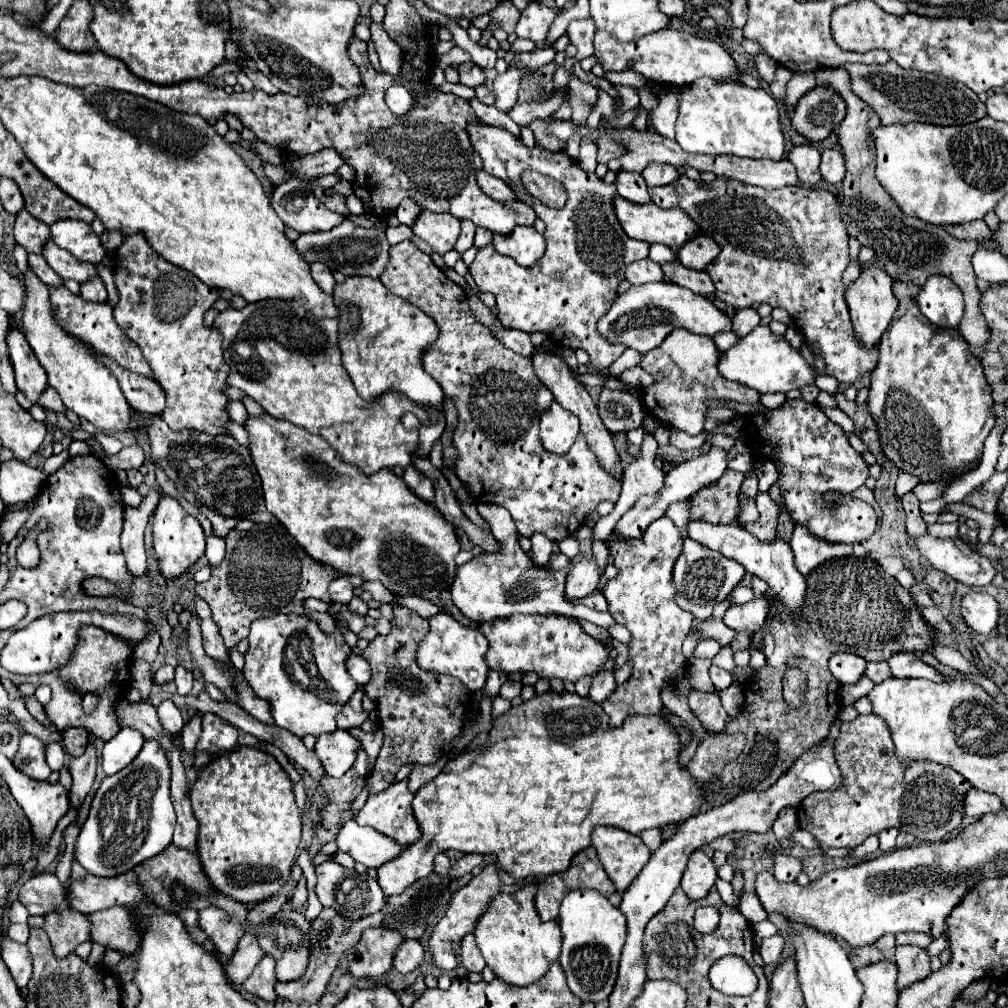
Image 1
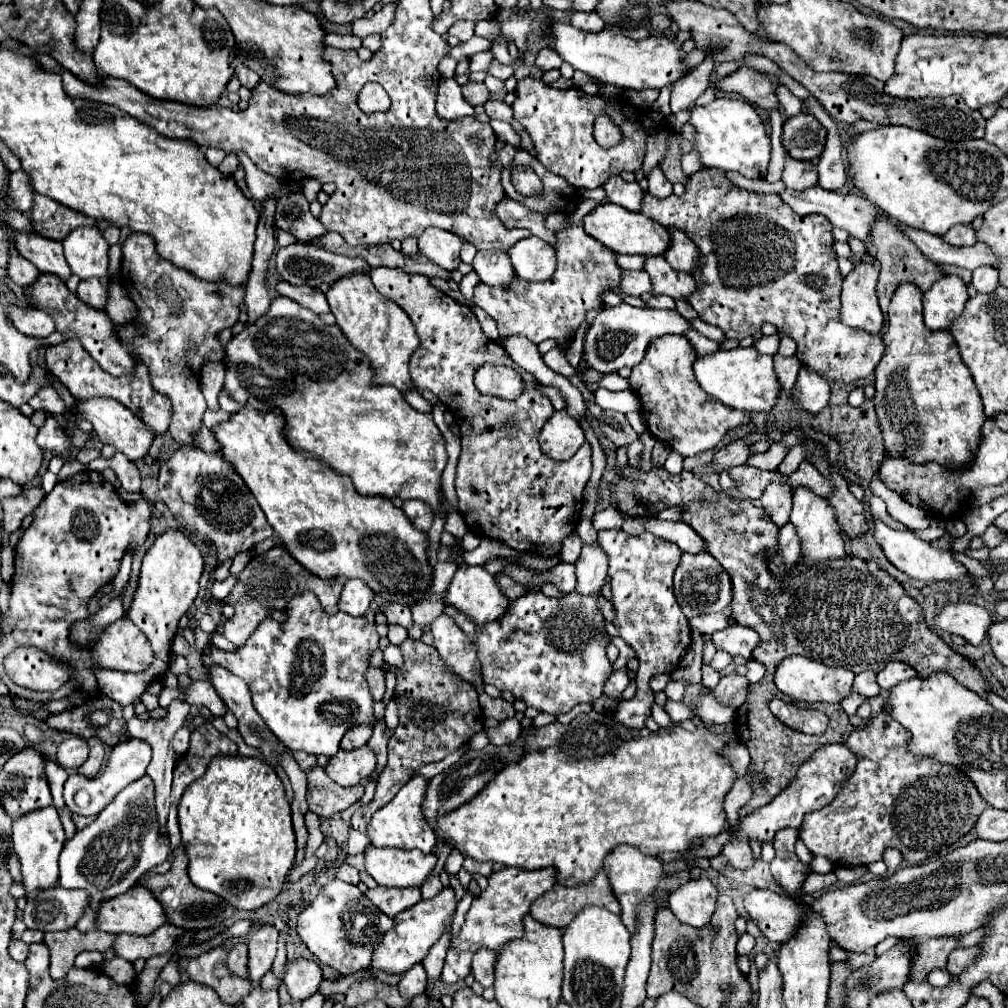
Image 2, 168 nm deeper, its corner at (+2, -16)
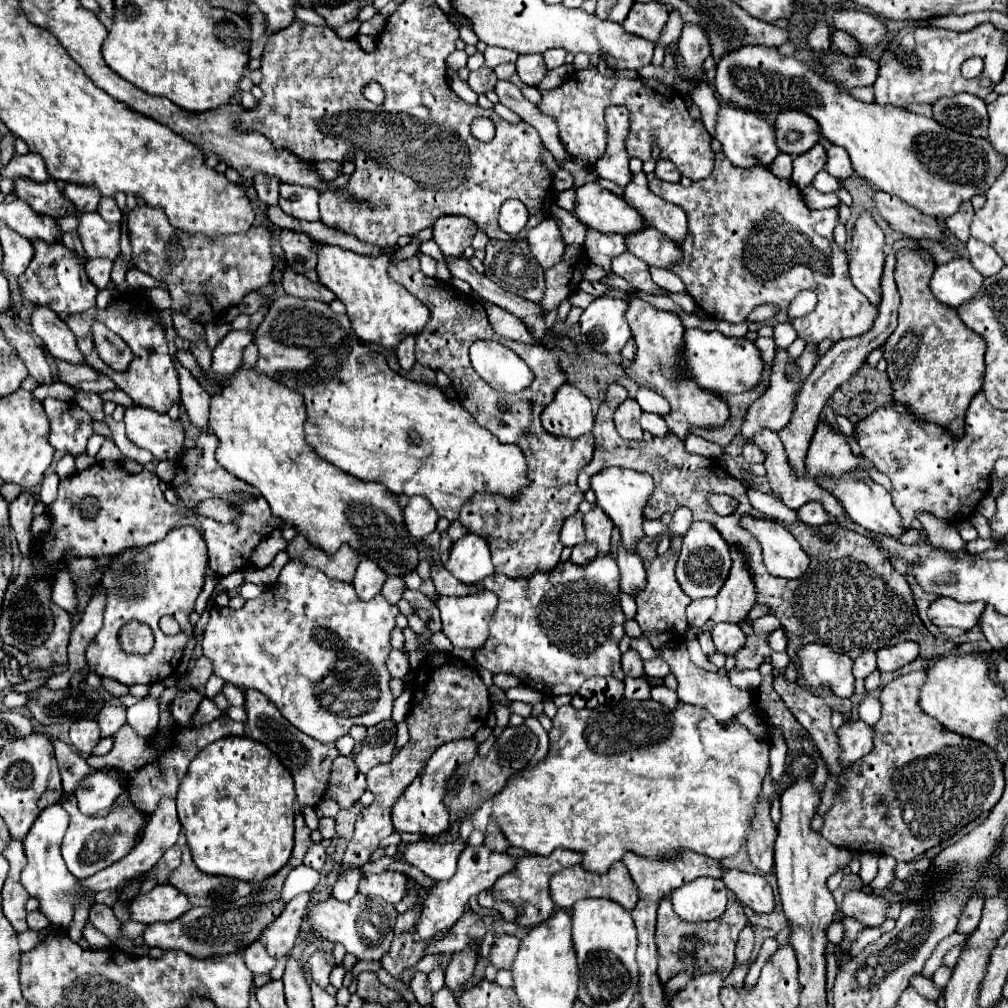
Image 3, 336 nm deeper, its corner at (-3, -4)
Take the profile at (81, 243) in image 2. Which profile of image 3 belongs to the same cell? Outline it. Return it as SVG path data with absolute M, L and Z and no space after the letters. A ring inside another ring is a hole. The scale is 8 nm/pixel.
M98 212L80 216L80 226L76 232L88 258L116 260L120 254L120 224L106 222Z

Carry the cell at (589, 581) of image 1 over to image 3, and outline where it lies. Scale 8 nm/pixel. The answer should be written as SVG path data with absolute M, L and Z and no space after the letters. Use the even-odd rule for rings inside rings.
M596 506L584 514L584 528L586 528L586 540L594 542L598 546L598 552L608 554L614 524L600 506Z

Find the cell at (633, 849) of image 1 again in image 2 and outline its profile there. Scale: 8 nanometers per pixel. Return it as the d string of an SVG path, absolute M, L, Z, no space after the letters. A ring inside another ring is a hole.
M619 846L615 848L613 852L609 852L605 856L605 862L603 862L603 870L609 878L609 884L611 884L611 890L615 894L615 898L619 900L621 904L621 920L623 924L627 926L629 932L635 930L635 906L641 902L641 900L647 900L651 898L657 890L669 890L673 892L675 888L679 888L681 884L685 884L691 874L689 872L679 872L671 878L667 878L663 874L663 862L659 862L655 856L647 856L647 854L641 854L637 848L631 848L631 846Z

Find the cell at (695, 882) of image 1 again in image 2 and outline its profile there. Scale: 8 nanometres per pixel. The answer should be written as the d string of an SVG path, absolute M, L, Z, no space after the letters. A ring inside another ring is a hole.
M707 876L691 878L683 888L669 896L669 910L683 922L695 928L709 924L715 910L717 888Z

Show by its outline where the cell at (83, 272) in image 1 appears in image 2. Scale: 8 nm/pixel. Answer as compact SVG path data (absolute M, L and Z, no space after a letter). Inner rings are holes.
M15 232L15 246L23 258L39 268L43 274L55 274L61 282L71 278L71 270L63 256L63 246L55 240L47 240L39 234L19 234Z

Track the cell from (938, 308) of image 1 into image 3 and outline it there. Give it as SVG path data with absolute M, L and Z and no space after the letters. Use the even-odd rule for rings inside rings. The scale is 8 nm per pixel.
M954 258L946 264L936 266L930 280L930 288L942 304L958 308L980 292L982 282L982 274L976 272L968 258Z

